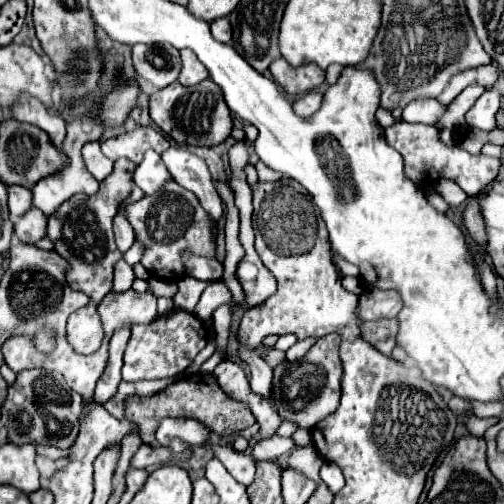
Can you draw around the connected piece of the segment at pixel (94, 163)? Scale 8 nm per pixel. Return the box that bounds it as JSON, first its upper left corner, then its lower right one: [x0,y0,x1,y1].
[82,142,112,182]

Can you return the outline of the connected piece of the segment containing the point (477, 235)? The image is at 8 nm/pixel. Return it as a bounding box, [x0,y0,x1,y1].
[464,198,486,244]

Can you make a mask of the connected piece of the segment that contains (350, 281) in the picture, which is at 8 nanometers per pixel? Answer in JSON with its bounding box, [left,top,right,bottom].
[342,276,364,294]

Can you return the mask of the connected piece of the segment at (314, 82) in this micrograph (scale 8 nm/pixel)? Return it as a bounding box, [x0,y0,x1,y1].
[268,58,324,96]

